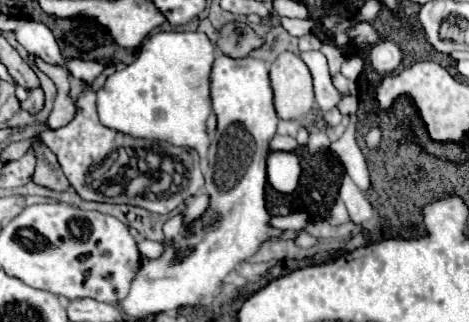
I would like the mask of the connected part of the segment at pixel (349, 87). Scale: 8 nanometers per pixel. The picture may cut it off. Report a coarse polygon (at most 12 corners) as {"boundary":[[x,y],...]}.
{"boundary":[[331,76],[341,92],[357,94],[355,82],[347,80],[345,76]]}

